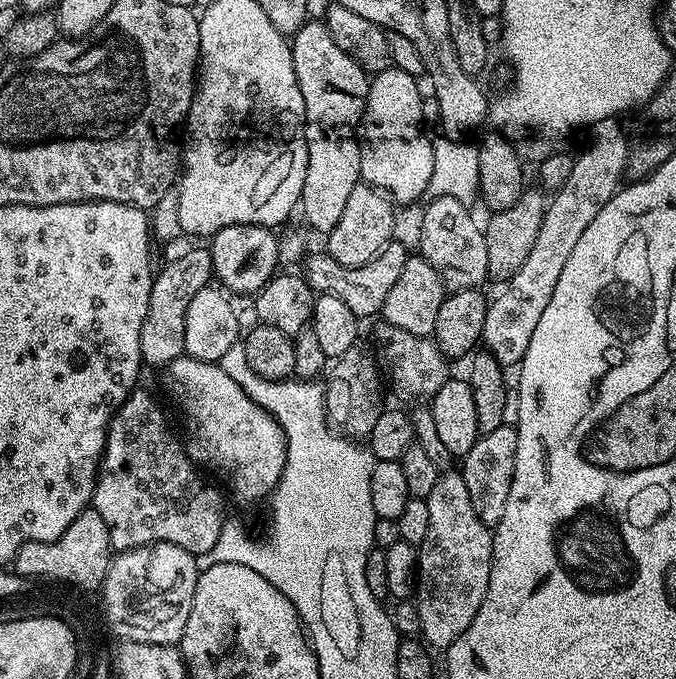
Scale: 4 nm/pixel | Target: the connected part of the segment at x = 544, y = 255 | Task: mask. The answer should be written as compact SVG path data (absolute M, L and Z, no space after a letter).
M619 119L603 120L591 125L592 142L581 156L574 159L574 170L570 170L570 178L547 201L542 230L538 230L538 238L534 238L534 246L526 262L507 281L504 293L492 300L485 312L485 326L482 337L483 347L502 365L516 366L524 359L530 346L530 338L534 338L534 330L546 306L550 306L550 294L554 294L554 286L558 286L558 278L562 275L562 266L572 258L574 246L578 246L578 238L582 238L582 230L598 218L598 210L610 202L612 195L621 187L628 166L628 141L620 129Z

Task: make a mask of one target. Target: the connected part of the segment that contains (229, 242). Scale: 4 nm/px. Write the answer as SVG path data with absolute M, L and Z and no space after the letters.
M231 224L218 230L210 238L212 270L215 279L229 293L249 292L255 294L266 286L266 282L277 275L279 261L279 239L270 228L257 224Z

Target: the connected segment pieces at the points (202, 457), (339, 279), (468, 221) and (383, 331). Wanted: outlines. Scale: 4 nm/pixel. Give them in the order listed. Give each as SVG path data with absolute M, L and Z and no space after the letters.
M183 355L166 365L163 372L164 384L168 387L173 402L180 407L180 416L188 431L188 440L183 441L183 446L192 463L201 469L209 468L210 471L217 472L242 503L252 504L260 499L263 501L282 478L288 457L288 440L280 429L279 422L264 408L258 407L242 390L240 383L230 378L230 374L226 374L219 363L202 362L193 356Z
M389 242L373 260L366 262L366 266L357 268L342 266L324 250L314 253L313 256L305 255L302 260L302 275L312 287L313 293L342 298L342 302L346 302L346 306L354 310L357 318L372 316L375 312L376 315L383 313L386 294L390 294L394 282L398 282L398 277L402 275L402 266L406 266L410 255L409 249L406 250L396 243Z
M438 196L427 201L429 204L424 208L424 217L420 220L420 248L419 255L434 266L434 270L444 280L445 289L452 292L479 289L483 280L489 279L488 267L486 266L486 238L483 227L471 216L469 205L458 202L449 196Z
M380 322L372 332L372 340L376 343L375 362L386 377L387 387L389 384L402 399L416 400L412 402L427 401L450 379L450 360L440 352L434 339L406 334L406 330L398 330L398 326Z

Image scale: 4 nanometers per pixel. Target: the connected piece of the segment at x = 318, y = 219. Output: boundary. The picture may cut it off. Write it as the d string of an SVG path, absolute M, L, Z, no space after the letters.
M355 139L344 140L332 148L327 156L328 148L324 144L313 143L306 162L306 182L302 182L302 194L298 205L304 211L304 220L316 232L327 234L338 226L338 218L342 218L342 209L354 191L354 186L361 183L360 178L360 145Z

